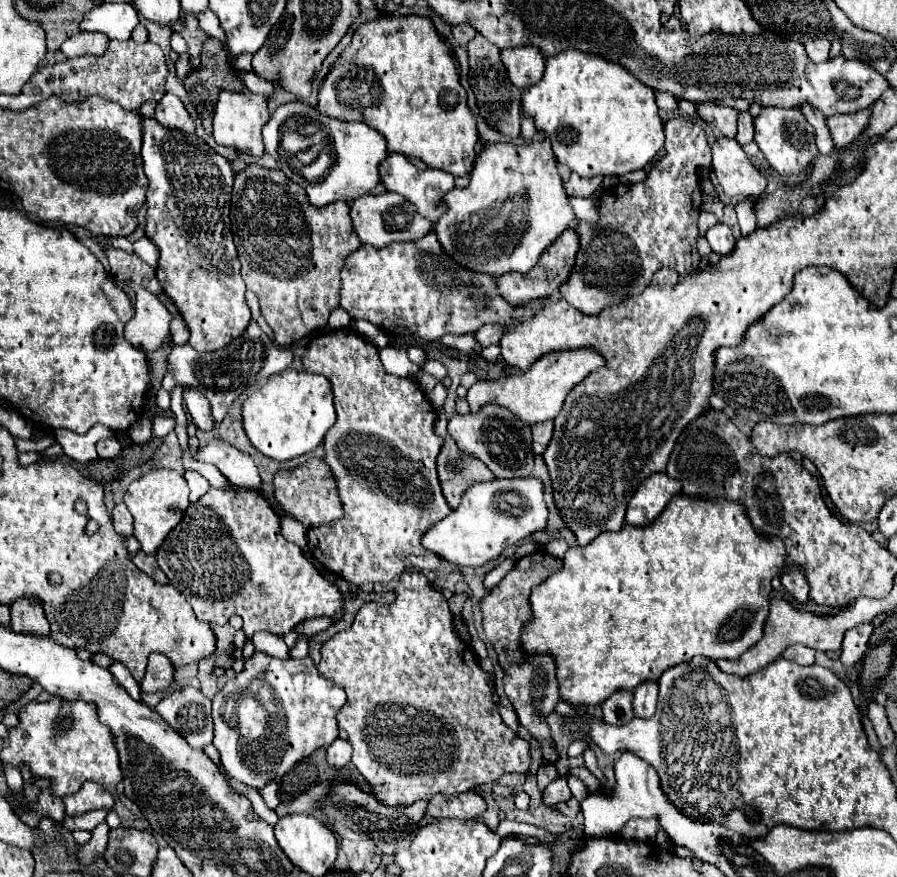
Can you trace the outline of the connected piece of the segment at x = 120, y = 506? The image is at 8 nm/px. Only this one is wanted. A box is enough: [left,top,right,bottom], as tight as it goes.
[111,503,133,537]

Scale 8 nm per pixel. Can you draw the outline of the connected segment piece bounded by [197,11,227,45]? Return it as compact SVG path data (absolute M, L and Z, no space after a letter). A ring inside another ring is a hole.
M203 11L203 13L199 13L199 15L197 15L197 21L199 21L199 27L201 27L209 37L215 37L215 39L219 39L219 41L225 45L225 41L227 41L225 31L221 29L219 19L217 19L217 15L215 15L213 11Z

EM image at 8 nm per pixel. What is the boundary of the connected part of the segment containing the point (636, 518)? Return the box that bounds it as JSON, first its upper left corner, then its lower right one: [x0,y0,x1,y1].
[625,473,681,527]

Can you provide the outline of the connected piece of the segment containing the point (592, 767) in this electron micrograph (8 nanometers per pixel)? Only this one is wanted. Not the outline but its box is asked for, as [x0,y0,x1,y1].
[583,749,605,785]

